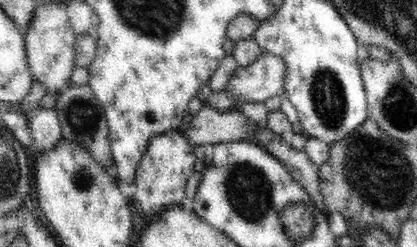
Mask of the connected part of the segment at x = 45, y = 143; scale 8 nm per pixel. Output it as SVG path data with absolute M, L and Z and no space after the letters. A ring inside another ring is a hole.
M39 107L28 114L27 127L32 137L30 153L35 155L55 147L62 137L62 129L54 108Z

